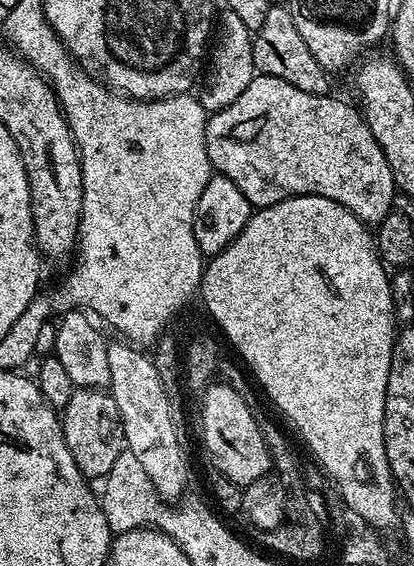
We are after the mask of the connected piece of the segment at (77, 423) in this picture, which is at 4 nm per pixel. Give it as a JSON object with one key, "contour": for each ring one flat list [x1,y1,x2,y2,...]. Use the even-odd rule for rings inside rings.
{"contour":[[74,389,59,417,63,440,79,472,90,480,108,478,111,468,115,468,115,460,126,449,123,424,113,395,104,389]]}

